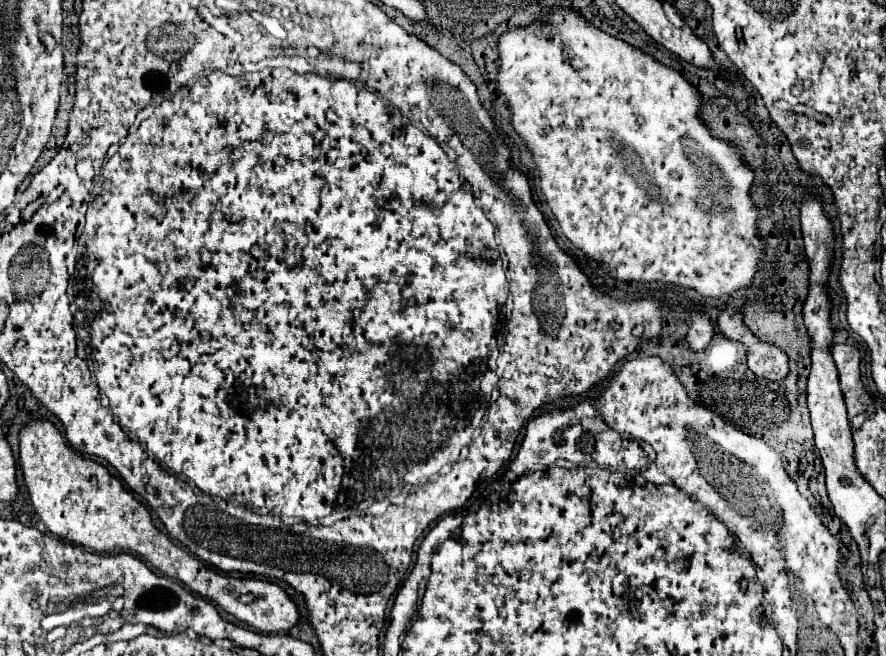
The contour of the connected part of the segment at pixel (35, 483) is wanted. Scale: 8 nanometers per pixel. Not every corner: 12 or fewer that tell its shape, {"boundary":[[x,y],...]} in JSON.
{"boundary":[[48,421],[20,431],[32,505],[58,537],[134,551],[262,633],[298,609],[262,579],[206,569]]}

